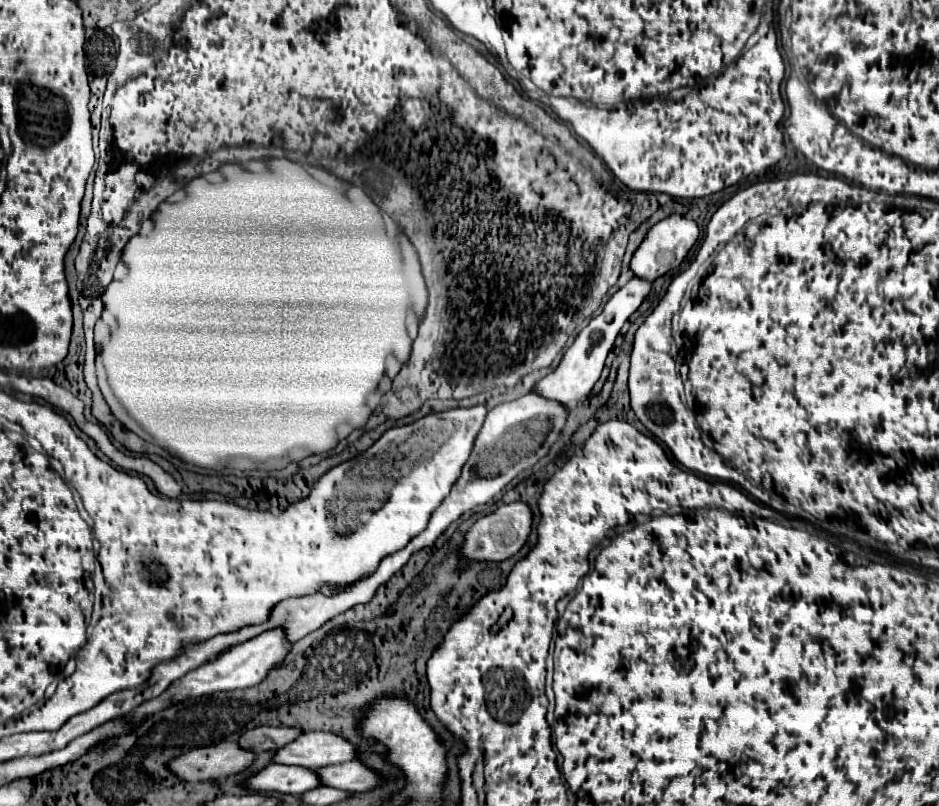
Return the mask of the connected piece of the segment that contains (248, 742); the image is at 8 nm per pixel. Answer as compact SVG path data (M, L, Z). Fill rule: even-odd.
M256 727L246 731L240 737L240 745L244 749L252 749L256 753L278 749L288 743L292 743L296 737L300 737L304 731L300 727Z

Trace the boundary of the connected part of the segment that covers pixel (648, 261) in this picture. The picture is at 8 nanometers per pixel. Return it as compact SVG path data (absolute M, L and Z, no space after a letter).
M668 215L666 219L658 221L644 237L644 241L640 243L640 247L636 249L634 257L632 257L632 271L634 275L642 275L648 281L654 281L656 277L668 273L670 269L678 267L682 263L682 259L686 257L686 253L690 251L690 247L696 243L700 235L700 229L696 225L694 219L688 219L684 215Z

